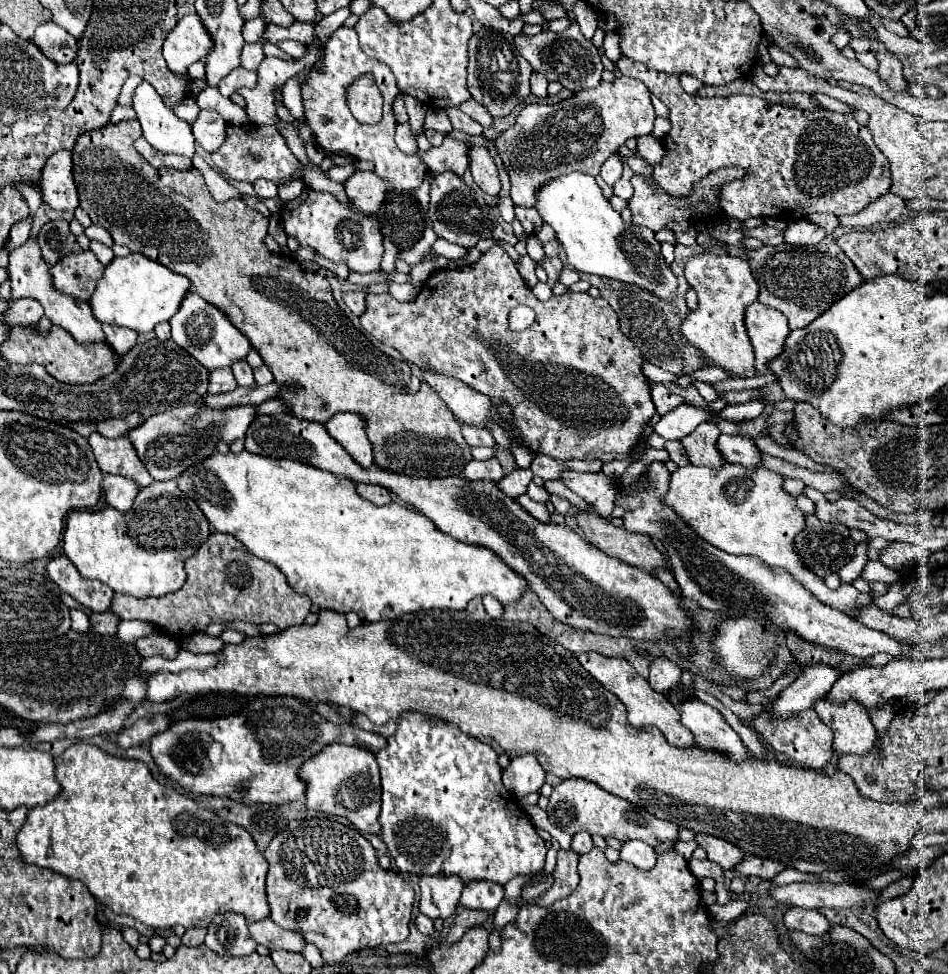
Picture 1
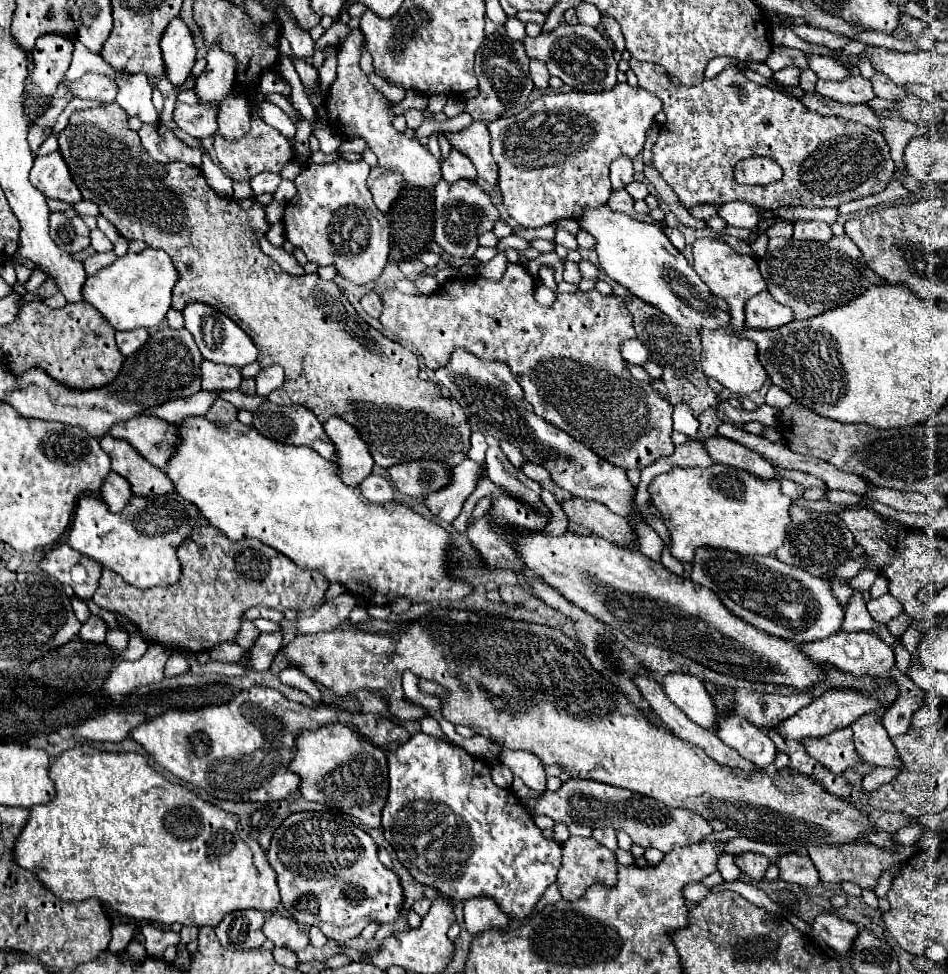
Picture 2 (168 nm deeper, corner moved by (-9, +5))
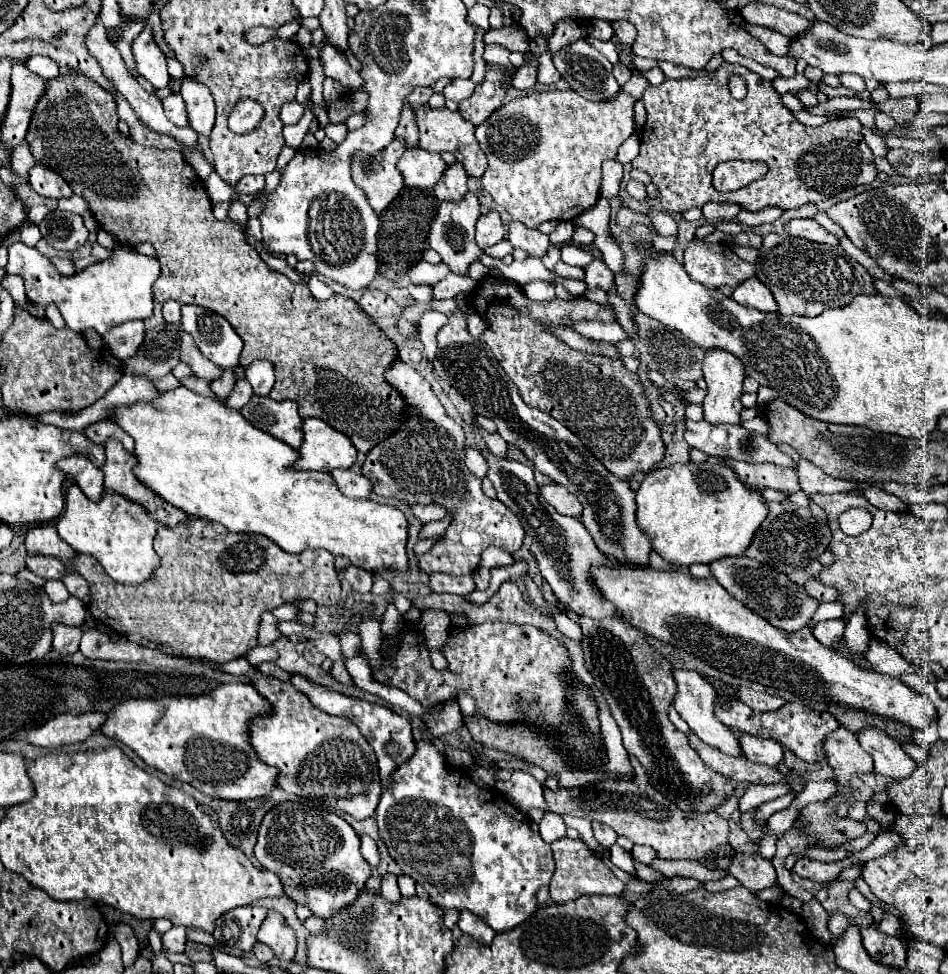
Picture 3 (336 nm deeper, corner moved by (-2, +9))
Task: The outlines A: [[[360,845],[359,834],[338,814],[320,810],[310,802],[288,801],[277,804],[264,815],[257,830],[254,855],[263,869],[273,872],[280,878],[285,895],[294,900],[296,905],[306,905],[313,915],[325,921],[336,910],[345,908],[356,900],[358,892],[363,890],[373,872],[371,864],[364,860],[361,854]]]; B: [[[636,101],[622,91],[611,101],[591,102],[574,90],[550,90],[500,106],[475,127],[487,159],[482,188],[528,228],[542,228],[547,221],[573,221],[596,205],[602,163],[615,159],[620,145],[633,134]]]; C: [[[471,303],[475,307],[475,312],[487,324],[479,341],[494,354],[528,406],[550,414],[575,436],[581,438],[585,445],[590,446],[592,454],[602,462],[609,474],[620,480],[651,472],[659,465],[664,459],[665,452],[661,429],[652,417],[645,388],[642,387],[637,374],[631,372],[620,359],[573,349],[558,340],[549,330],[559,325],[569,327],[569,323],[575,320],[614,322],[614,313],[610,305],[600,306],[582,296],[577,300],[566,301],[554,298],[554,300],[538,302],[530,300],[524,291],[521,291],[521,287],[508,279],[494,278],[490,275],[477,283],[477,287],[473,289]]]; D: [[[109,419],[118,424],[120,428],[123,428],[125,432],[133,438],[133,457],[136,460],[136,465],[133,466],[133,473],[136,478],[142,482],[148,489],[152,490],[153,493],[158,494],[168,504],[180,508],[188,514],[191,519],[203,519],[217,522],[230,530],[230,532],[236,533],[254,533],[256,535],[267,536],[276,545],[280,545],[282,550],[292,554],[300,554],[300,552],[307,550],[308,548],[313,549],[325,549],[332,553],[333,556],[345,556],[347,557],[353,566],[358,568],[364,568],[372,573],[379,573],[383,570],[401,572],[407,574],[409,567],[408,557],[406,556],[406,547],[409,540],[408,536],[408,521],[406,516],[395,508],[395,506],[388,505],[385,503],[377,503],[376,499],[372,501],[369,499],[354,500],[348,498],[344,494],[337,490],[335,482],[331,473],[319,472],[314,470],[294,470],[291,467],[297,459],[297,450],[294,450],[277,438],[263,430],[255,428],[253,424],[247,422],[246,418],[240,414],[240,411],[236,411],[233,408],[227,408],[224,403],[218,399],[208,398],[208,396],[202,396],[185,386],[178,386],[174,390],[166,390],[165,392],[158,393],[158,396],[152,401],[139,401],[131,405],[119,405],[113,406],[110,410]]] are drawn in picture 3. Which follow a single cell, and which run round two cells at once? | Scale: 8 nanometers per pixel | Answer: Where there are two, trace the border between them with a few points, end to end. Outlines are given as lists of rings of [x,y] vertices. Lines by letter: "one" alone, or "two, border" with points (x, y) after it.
A: one
B: one
C: one
D: one

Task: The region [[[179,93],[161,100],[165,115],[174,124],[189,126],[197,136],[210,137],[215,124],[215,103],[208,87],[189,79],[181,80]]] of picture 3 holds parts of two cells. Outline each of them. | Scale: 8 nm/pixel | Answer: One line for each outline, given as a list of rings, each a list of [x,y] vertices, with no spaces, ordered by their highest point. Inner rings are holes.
[[[189,79],[181,80],[180,97],[186,105],[189,128],[197,136],[210,137],[215,124],[215,103],[208,87]]]
[[[172,93],[161,100],[161,102],[165,115],[170,121],[180,127],[189,126],[186,105],[180,97],[180,93]]]

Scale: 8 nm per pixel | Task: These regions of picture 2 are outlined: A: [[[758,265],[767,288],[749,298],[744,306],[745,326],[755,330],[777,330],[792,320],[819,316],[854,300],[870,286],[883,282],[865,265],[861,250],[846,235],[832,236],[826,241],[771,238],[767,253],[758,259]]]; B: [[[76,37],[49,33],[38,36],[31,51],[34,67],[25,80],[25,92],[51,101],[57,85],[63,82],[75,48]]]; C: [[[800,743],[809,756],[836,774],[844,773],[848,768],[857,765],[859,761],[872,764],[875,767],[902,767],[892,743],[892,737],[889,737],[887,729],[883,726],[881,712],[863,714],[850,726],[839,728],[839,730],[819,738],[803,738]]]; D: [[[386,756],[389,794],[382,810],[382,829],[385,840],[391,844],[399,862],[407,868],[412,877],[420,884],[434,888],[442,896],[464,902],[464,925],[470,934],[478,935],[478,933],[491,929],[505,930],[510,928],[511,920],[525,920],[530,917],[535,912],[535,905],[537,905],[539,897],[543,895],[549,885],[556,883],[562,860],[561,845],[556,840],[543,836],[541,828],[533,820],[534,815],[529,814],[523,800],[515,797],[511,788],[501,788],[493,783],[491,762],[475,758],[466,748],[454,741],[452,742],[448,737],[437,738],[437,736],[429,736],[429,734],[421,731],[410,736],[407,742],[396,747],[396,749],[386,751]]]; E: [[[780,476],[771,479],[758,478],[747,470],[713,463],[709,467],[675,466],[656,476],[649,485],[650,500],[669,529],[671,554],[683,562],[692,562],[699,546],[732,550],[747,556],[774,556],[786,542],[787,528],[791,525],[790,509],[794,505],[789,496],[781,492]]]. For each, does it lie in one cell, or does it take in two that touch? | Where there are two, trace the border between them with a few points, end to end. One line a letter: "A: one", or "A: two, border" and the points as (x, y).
A: two, border (766, 288), (775, 300), (783, 303), (792, 311), (795, 319)
B: one
C: two, border (850, 726), (853, 732), (851, 739), (857, 757), (860, 760)
D: two, border (464, 902), (474, 895), (492, 897), (511, 919)
E: one

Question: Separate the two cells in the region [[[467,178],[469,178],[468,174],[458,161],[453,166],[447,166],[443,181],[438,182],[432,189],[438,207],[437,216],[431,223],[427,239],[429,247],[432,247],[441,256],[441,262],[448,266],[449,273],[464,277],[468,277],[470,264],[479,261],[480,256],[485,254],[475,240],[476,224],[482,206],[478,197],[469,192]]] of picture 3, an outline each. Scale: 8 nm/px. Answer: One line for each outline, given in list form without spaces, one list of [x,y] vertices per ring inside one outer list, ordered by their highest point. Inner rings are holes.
[[[458,161],[453,166],[447,166],[443,181],[438,182],[432,189],[437,201],[448,203],[463,201],[464,196],[469,193],[467,178],[468,174]]]
[[[472,192],[464,196],[460,202],[438,202],[437,216],[431,223],[428,234],[429,247],[432,247],[441,256],[441,262],[448,266],[449,273],[468,277],[470,264],[480,260],[485,254],[475,240],[475,229],[481,215],[481,205],[478,197]]]

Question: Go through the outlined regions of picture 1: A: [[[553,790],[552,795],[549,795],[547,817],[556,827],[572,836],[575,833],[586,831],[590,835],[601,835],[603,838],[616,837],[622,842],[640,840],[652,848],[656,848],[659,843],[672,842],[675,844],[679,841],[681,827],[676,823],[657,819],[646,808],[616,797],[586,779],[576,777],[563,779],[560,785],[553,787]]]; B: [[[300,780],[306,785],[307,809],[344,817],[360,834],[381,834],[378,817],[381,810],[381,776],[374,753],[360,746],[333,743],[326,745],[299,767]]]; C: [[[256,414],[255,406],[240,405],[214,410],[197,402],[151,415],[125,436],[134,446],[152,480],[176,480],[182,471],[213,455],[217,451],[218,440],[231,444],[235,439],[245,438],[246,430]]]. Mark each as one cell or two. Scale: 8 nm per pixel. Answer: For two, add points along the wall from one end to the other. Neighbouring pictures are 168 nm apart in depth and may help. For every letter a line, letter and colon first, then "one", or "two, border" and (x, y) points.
A: one
B: one
C: one

